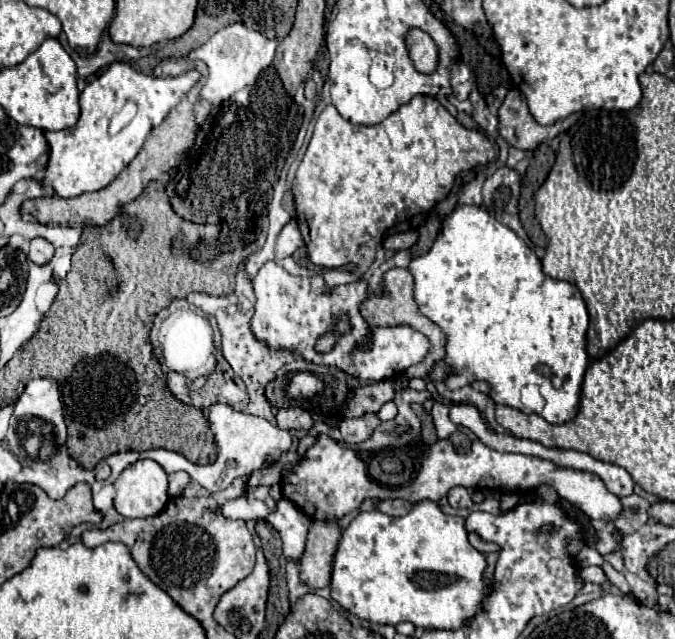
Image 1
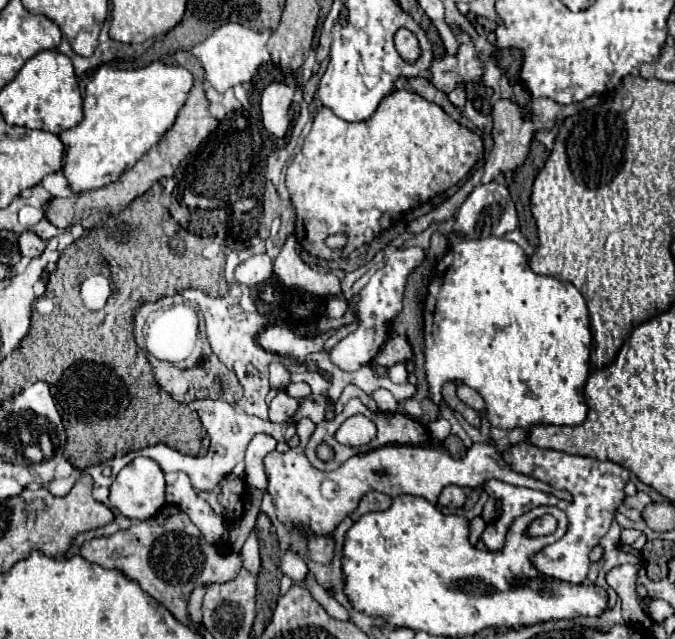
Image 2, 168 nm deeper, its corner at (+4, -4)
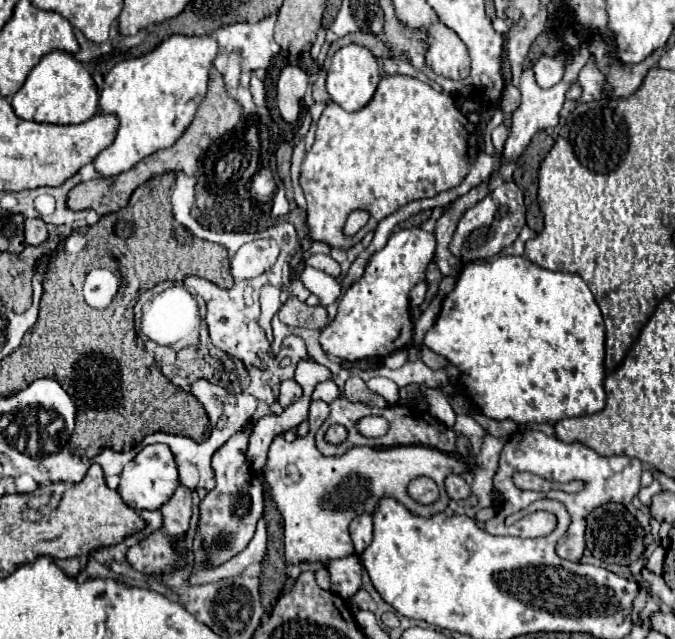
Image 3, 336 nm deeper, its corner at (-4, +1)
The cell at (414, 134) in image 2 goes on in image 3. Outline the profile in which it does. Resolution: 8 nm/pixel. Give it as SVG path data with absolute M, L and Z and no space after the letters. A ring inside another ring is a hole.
M382 76L372 100L358 112L346 112L338 104L328 102L316 126L314 146L308 150L300 170L300 186L308 202L306 226L310 240L326 242L328 246L342 250L358 244L366 232L376 230L378 222L396 212L400 206L458 186L470 172L476 154L478 144L474 140L472 126L468 118L456 108L454 100L412 76ZM360 208L370 212L370 220L354 236L346 236L344 222L350 212Z

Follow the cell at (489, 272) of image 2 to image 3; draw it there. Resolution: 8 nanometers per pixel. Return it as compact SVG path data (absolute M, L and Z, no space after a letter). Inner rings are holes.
M496 256L490 260L490 264L478 264L478 262L470 262L462 268L458 280L456 280L456 288L448 294L448 298L442 302L442 310L440 316L436 320L436 324L428 330L424 342L426 346L430 346L434 352L442 354L446 360L450 360L450 364L454 364L460 370L460 388L476 402L476 406L480 408L480 412L486 418L494 418L494 420L514 420L516 424L544 424L544 422L558 422L564 418L572 418L572 416L586 416L586 414L596 414L604 408L606 404L606 392L604 392L604 340L606 340L606 332L604 332L604 320L600 314L600 308L594 300L594 294L590 292L588 284L584 284L584 280L578 274L564 274L564 272L550 272L544 270L536 264L532 264L528 258L522 256Z

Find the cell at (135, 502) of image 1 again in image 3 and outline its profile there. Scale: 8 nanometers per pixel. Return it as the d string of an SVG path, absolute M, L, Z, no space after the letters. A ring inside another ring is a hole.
M152 444L146 446L142 452L138 452L136 458L124 466L118 492L124 504L130 506L132 510L158 510L162 504L170 500L178 484L180 480L178 480L178 470L176 470L172 450L166 444Z

